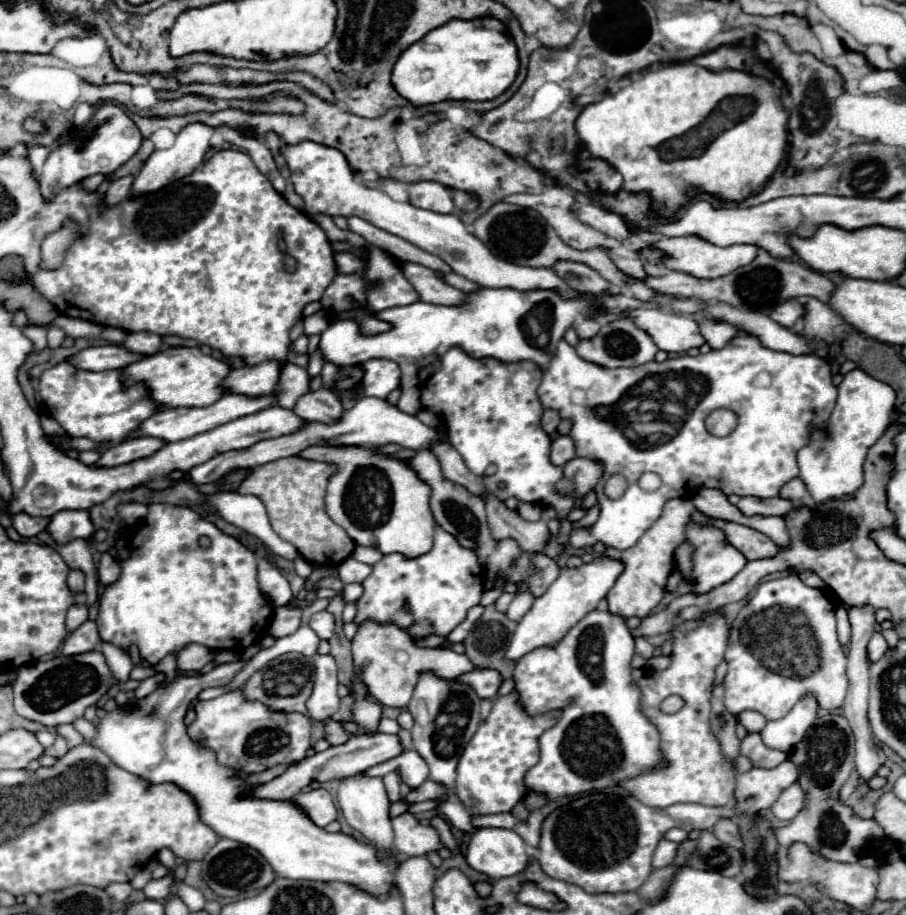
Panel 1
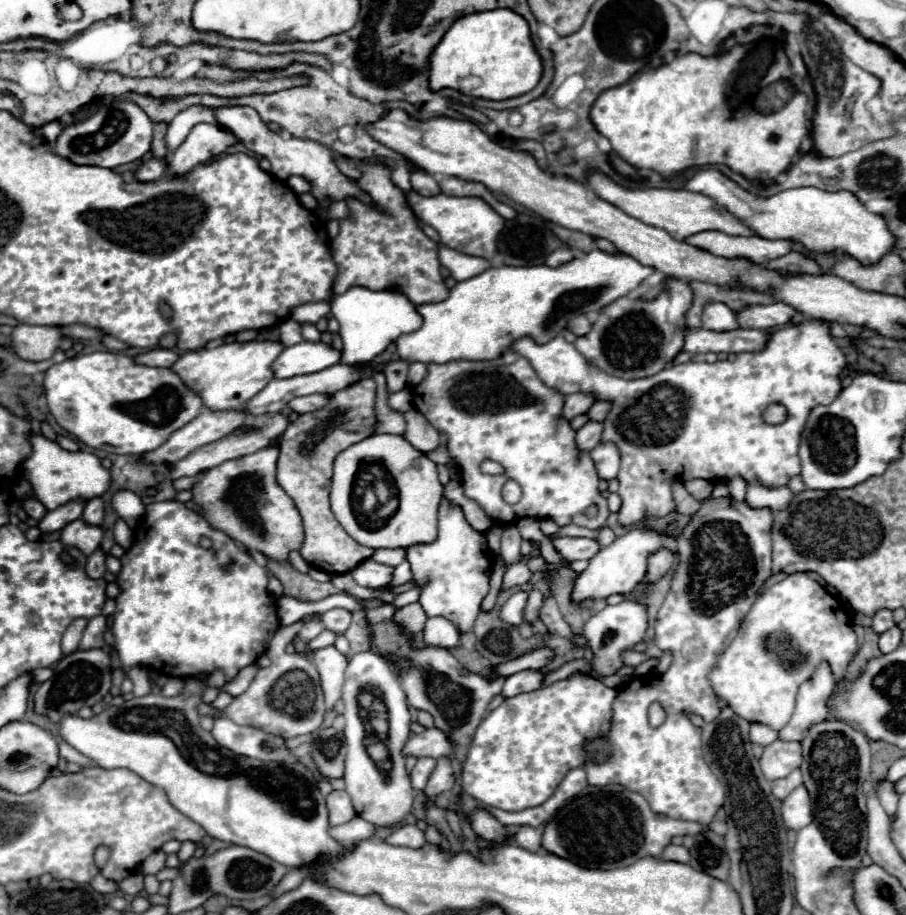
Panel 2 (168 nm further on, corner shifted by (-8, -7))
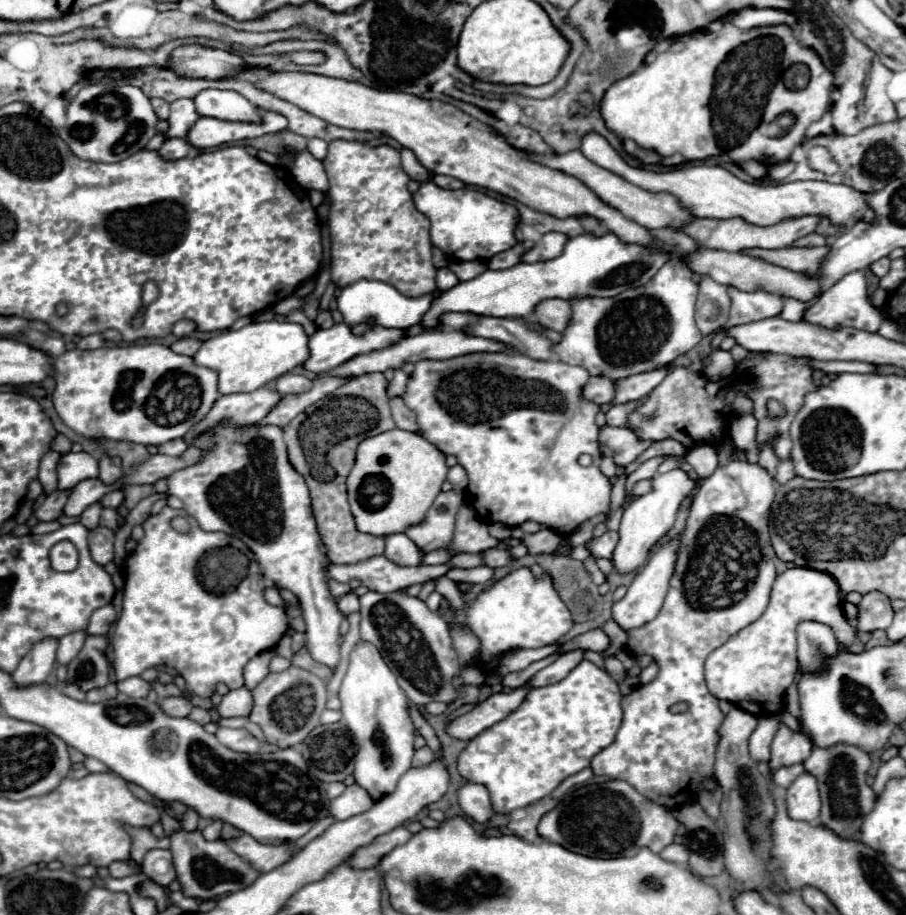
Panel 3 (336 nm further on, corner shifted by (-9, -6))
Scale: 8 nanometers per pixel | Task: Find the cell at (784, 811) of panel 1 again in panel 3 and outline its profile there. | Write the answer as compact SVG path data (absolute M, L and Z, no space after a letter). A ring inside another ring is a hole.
M803 773L793 781L793 785L785 791L787 811L791 819L813 823L819 817L821 797L817 789L817 779L809 773Z

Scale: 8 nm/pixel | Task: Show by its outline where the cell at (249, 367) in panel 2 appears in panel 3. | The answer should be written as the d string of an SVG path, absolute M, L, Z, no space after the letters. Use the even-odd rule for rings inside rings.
M257 321L241 329L223 331L207 339L201 349L193 355L197 365L219 371L219 393L247 393L257 387L265 387L269 381L289 373L293 367L309 359L309 335L303 325L291 321Z

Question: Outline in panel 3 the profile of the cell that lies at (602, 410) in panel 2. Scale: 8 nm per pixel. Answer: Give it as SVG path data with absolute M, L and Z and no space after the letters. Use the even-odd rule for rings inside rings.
M671 365L647 371L647 373L637 373L631 375L629 379L621 379L617 381L617 395L613 399L613 403L627 403L627 401L639 401L641 397L649 395L671 371Z

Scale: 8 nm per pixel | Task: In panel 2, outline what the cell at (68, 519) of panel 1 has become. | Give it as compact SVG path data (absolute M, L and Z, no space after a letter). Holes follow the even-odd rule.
M102 498L90 500L90 502L84 506L82 520L84 520L88 526L102 526L102 518L104 518L104 504L102 504Z

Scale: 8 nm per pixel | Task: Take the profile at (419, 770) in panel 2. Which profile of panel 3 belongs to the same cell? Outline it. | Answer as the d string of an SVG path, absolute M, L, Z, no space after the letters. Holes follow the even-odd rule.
M421 747L421 749L417 749L415 755L413 755L413 765L419 767L419 765L425 765L425 763L431 763L433 757L435 757L435 753L433 753L429 747Z

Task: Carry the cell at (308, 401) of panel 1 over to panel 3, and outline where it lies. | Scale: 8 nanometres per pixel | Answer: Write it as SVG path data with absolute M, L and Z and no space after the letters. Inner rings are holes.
M285 373L275 381L275 389L281 395L289 395L289 393L301 393L301 391L309 391L309 383L311 379L303 377L303 375L295 375L295 373Z

